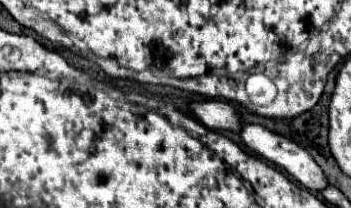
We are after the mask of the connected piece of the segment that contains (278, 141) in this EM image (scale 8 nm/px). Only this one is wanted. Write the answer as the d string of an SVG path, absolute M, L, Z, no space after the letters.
M255 123L243 125L239 131L239 137L245 143L245 147L249 147L253 153L285 169L291 177L295 177L309 191L321 191L327 185L327 179L321 167L297 143Z

